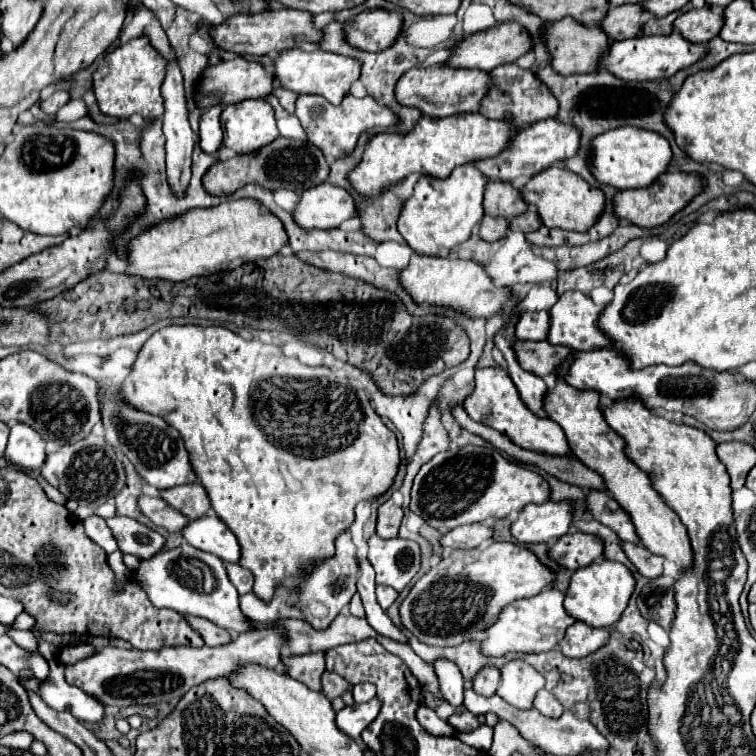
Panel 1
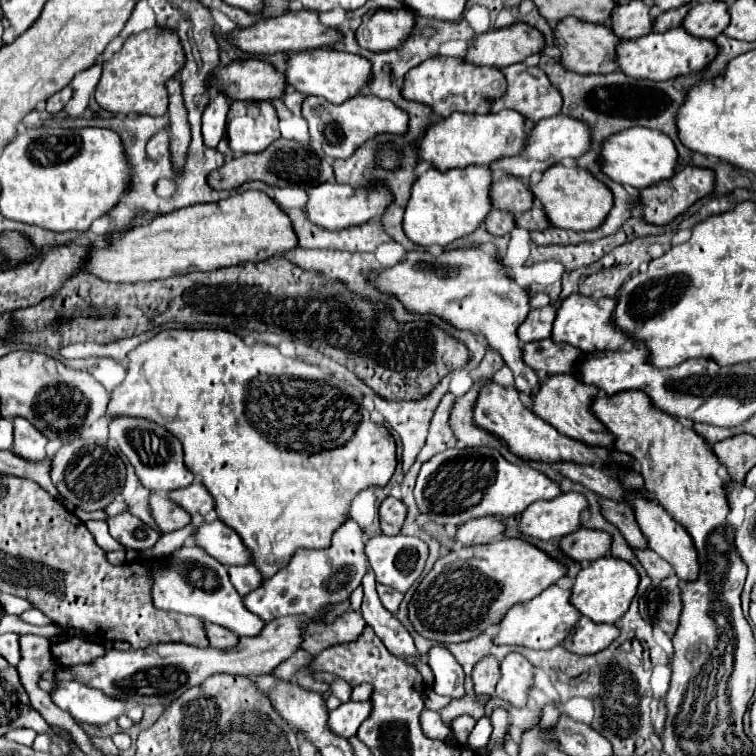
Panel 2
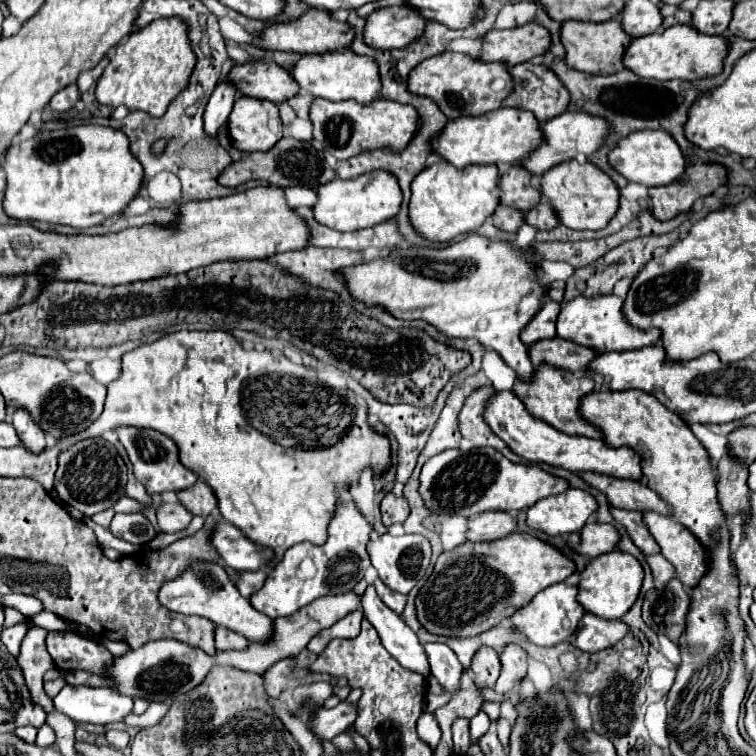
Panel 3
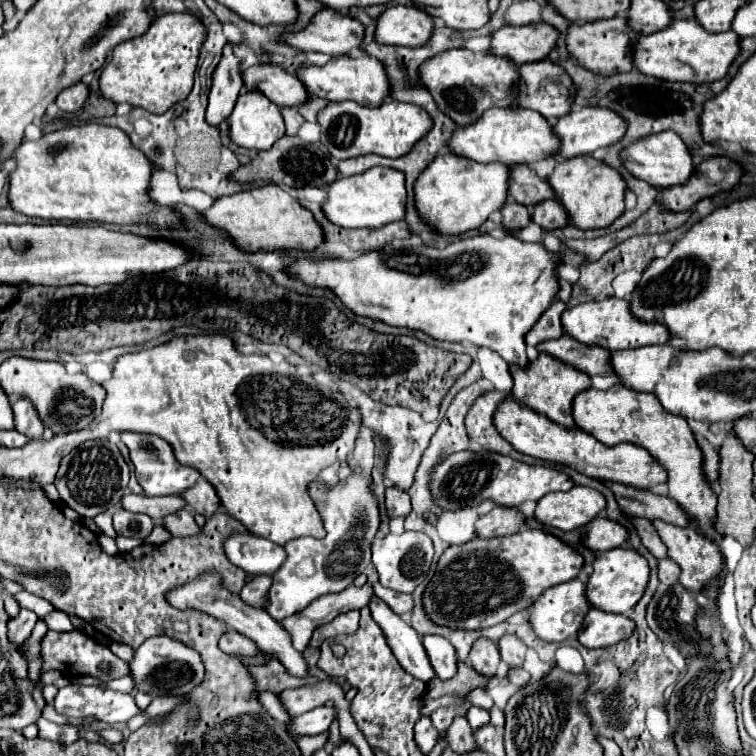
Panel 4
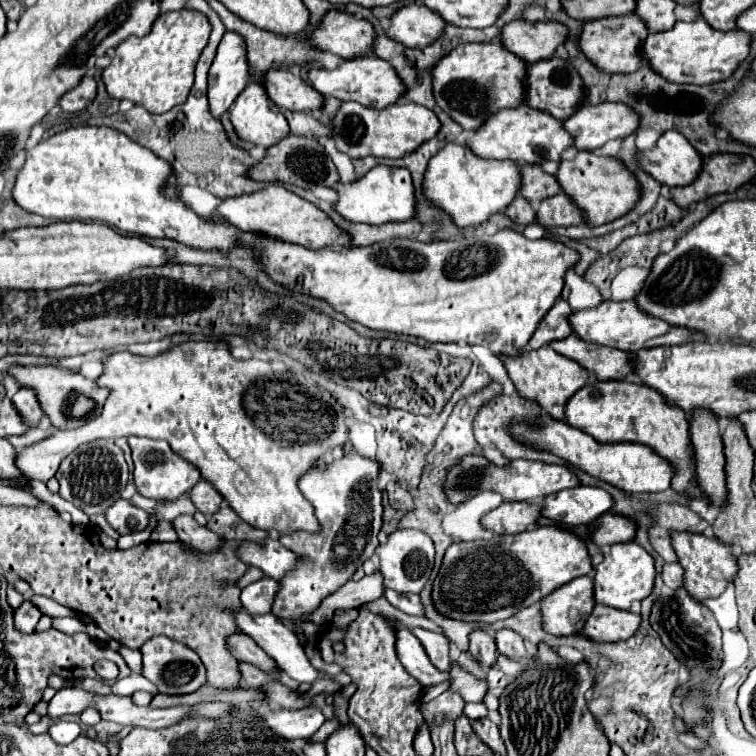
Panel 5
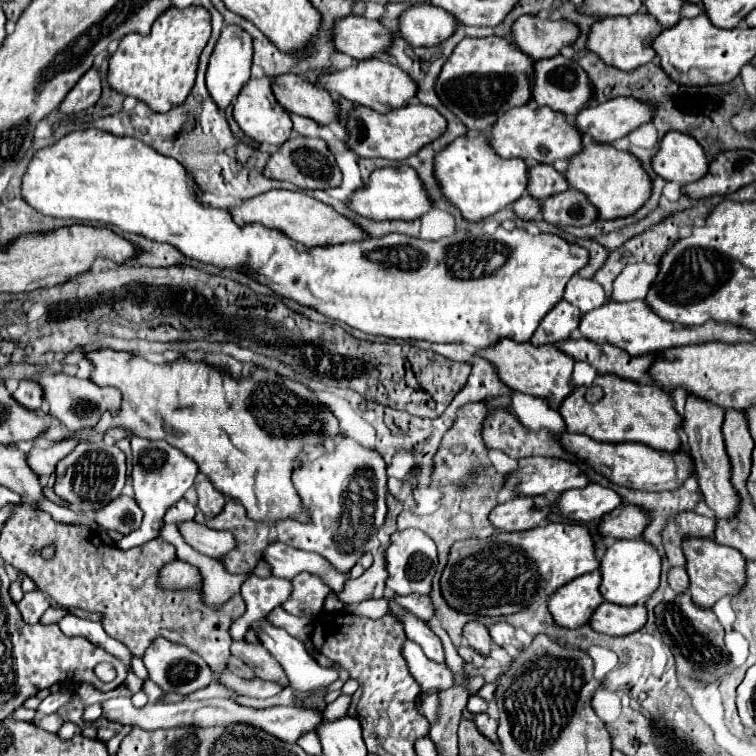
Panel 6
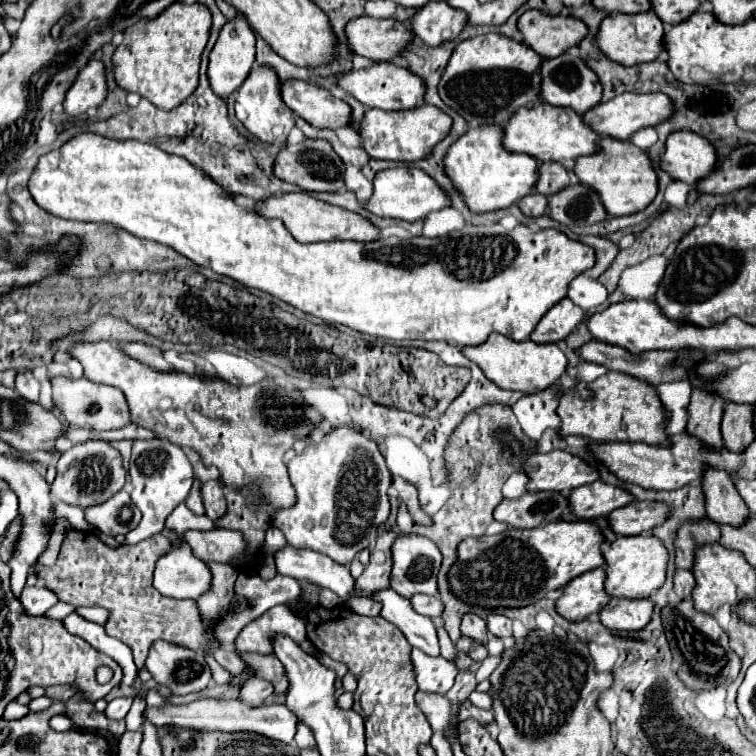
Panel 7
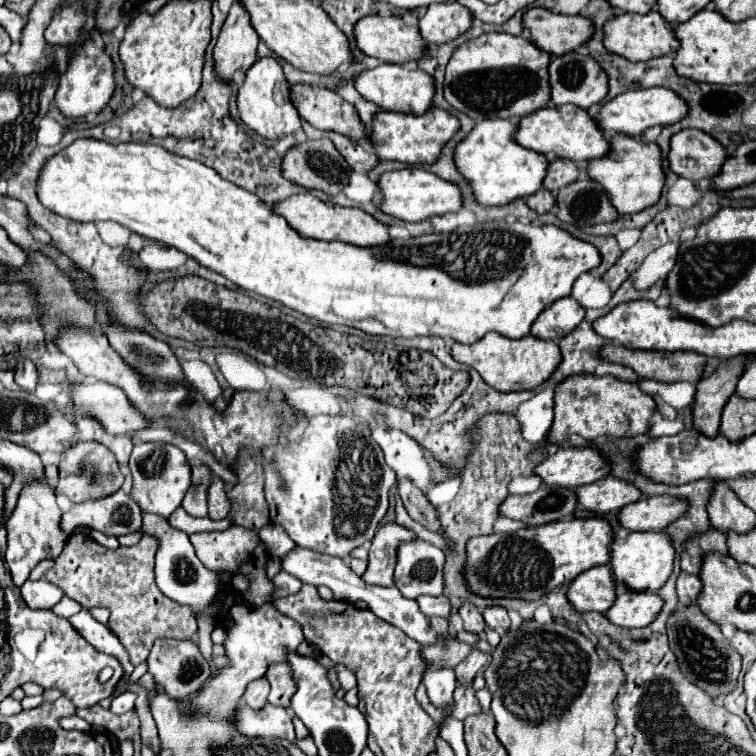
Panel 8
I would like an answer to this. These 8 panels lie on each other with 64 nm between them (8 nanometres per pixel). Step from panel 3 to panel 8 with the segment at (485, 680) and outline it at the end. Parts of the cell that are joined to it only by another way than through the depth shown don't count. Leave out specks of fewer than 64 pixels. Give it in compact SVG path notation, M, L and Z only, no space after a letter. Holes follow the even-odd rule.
M464 604L464 606L460 608L460 616L462 616L462 622L464 622L464 630L474 632L474 634L478 634L478 636L484 634L486 624L484 624L484 618L482 618L482 614L478 612L476 606Z

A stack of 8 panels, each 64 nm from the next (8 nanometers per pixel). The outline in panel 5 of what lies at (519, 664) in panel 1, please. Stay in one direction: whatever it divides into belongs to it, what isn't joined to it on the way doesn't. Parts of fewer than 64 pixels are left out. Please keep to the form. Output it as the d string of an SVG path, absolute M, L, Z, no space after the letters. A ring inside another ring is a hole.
M498 630L496 646L502 656L508 656L508 658L524 658L526 656L524 640L514 630Z

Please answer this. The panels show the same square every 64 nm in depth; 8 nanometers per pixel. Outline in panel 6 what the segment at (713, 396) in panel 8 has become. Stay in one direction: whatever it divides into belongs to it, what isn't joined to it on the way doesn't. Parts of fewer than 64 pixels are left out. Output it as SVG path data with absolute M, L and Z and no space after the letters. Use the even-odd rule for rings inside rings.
M688 396L686 402L686 414L684 414L684 432L688 436L690 444L690 456L694 460L694 472L698 476L698 486L702 490L704 502L708 508L716 512L716 518L732 518L738 510L738 494L730 482L730 460L724 450L724 438L722 438L722 422L724 422L724 410L704 402L696 396Z

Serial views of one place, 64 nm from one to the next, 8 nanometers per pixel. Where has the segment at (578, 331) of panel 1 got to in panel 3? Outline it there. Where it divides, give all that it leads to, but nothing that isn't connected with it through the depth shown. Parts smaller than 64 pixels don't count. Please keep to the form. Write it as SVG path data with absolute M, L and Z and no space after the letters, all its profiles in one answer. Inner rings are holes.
M610 294L610 296L594 296L594 298L584 298L578 296L574 300L568 300L556 320L556 336L576 342L580 346L592 348L594 352L610 352L610 350L636 350L642 346L652 346L658 342L660 332L650 330L650 332L640 332L638 328L630 328L630 324L624 322L622 314L622 298Z

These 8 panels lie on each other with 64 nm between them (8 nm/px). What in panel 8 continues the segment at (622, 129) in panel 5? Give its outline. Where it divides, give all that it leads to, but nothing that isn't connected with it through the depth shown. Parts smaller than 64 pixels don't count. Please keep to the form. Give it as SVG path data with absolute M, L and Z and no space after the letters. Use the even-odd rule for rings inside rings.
M646 88L646 90L624 92L620 96L612 98L610 102L602 104L602 108L594 116L594 120L604 134L638 136L652 126L668 126L668 124L674 124L676 120L682 120L686 116L686 112L688 112L688 104L684 104L684 100L676 92L672 92L668 88Z

